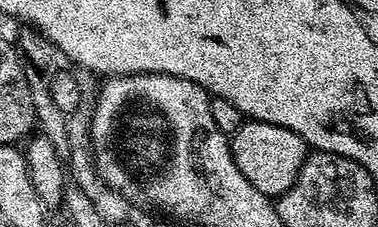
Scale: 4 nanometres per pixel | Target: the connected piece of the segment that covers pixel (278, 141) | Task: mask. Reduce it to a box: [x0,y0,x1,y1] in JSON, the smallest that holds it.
[231,121,307,197]

